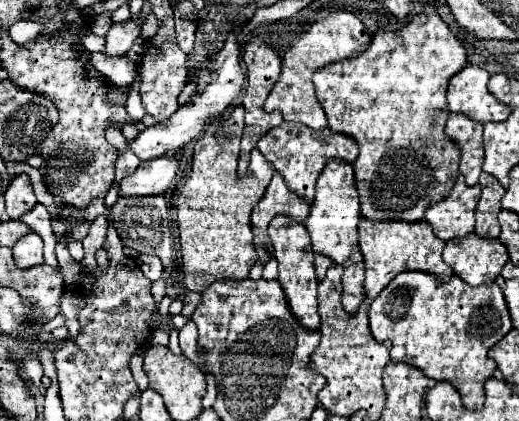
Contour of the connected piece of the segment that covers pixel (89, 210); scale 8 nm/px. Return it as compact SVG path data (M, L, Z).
M93 199L91 205L85 207L85 219L87 219L87 221L93 221L97 215L105 215L105 217L111 221L111 213L105 209L103 199Z

